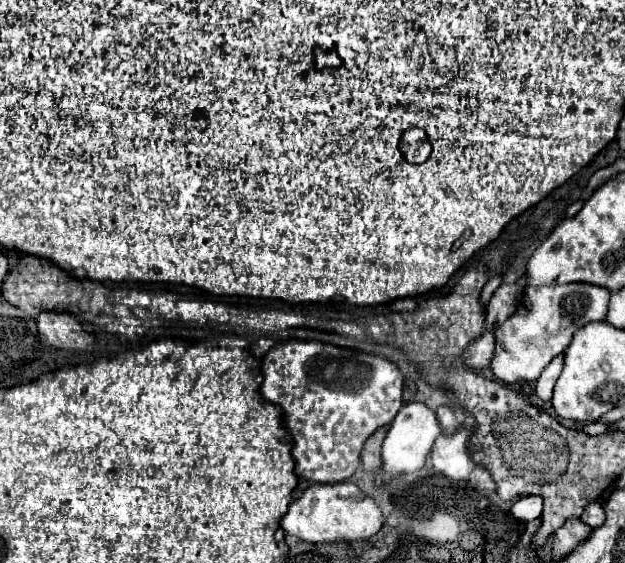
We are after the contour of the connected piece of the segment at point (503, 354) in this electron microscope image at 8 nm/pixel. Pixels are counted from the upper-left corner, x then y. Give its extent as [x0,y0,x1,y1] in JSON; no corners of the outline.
[491,282,609,382]

